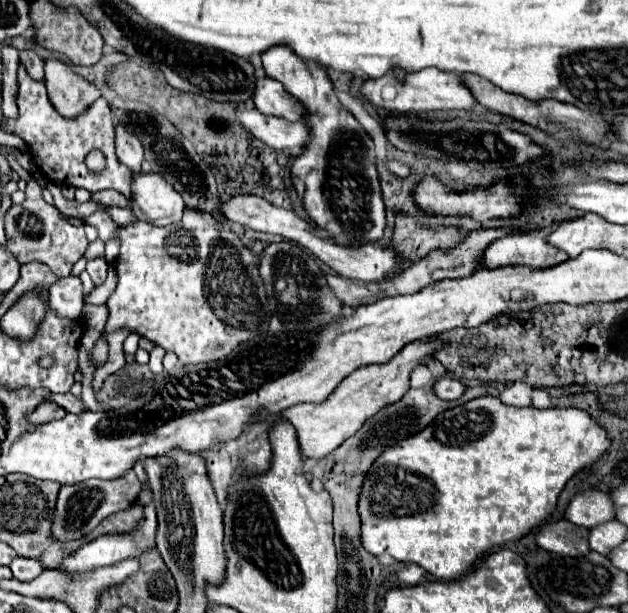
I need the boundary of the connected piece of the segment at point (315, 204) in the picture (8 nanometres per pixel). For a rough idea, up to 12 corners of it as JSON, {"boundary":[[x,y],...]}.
{"boundary":[[290,48],[264,70],[306,110],[290,178],[338,244],[378,242],[386,206],[372,138],[326,70]]}

